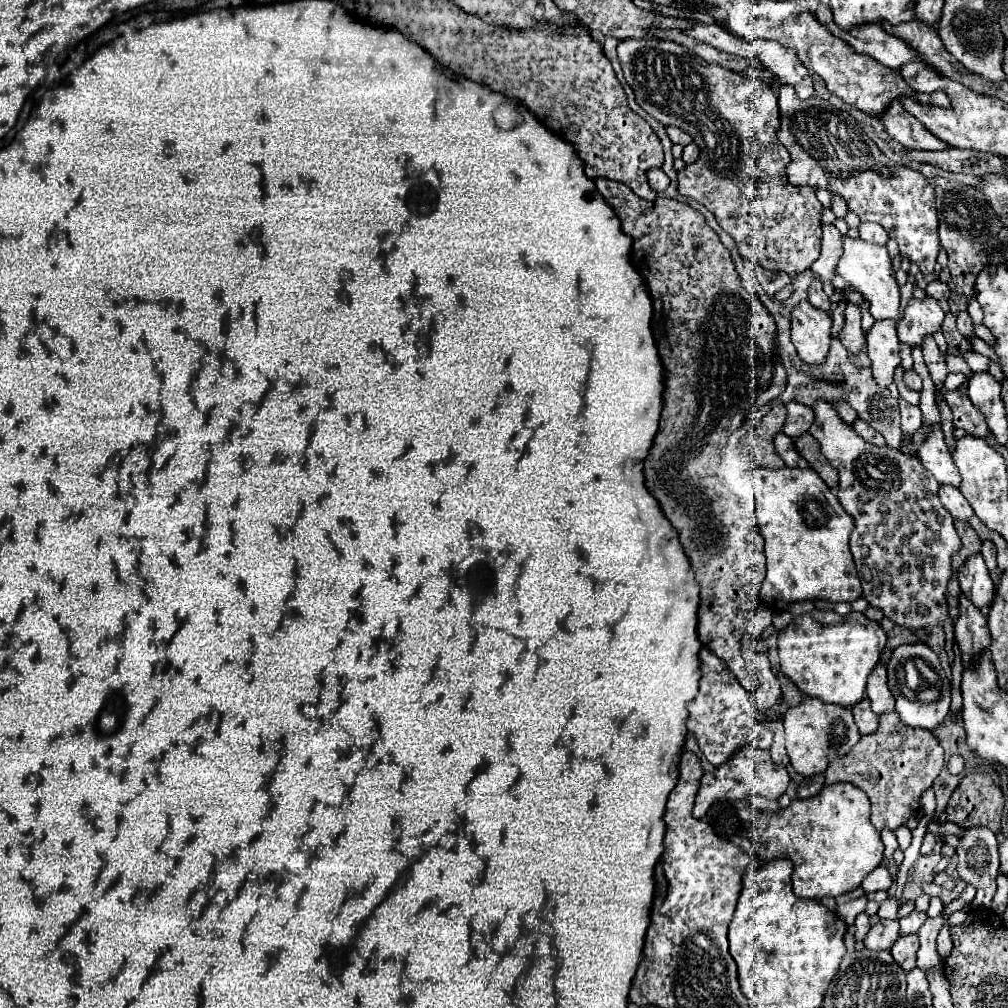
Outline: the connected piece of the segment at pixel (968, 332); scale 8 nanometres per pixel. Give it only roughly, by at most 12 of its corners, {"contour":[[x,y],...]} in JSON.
{"contour":[[965,313],[957,317],[957,329],[967,339],[975,337],[973,321]]}

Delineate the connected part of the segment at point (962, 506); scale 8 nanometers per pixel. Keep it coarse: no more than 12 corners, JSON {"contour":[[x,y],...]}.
{"contour":[[943,485],[939,499],[953,519],[969,521],[975,513],[959,489]]}

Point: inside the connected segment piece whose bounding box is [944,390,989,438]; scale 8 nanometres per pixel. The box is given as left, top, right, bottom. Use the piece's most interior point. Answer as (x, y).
(965, 415)

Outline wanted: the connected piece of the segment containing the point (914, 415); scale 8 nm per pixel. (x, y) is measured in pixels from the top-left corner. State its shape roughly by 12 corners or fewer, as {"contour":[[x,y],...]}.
{"contour":[[899,399],[901,429],[913,435],[921,427],[921,409]]}

